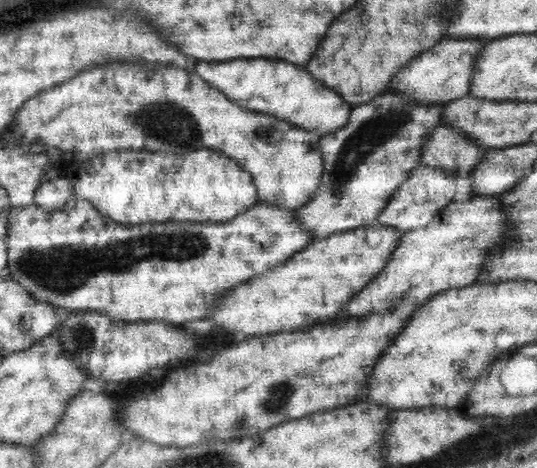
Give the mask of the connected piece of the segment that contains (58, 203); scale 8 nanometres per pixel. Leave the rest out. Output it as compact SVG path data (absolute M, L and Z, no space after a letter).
M60 175L38 186L33 203L42 211L54 211L62 209L73 194L73 179Z

